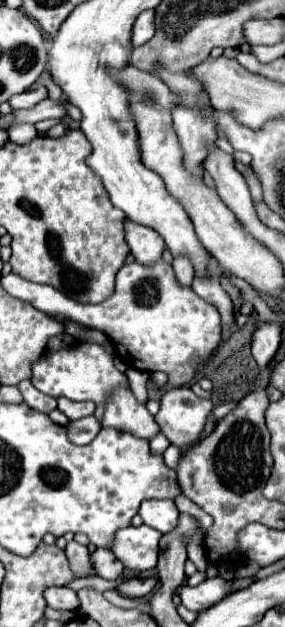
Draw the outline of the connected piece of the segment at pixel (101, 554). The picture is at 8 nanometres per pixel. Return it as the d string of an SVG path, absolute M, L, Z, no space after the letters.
M96 549L92 555L92 565L96 569L96 575L116 581L118 577L122 577L124 573L124 565L114 557L114 553L110 549Z

